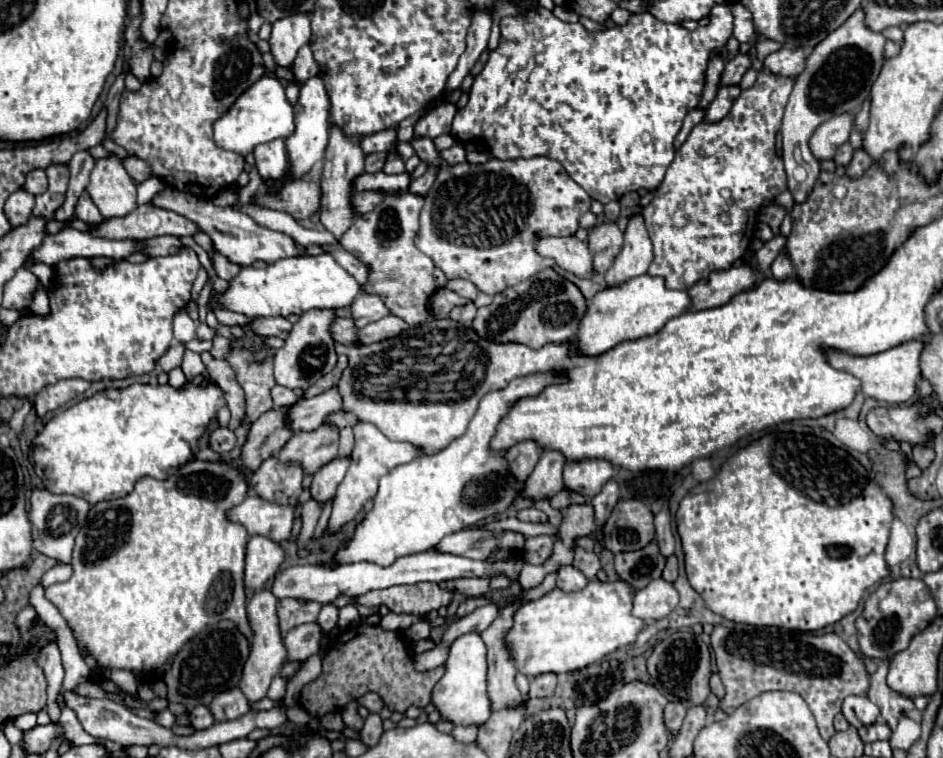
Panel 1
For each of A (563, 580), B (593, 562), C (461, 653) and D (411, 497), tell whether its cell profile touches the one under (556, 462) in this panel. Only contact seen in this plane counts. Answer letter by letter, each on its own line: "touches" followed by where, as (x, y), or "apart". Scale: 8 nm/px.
A: apart
B: apart
C: apart
D: touches (522, 489)

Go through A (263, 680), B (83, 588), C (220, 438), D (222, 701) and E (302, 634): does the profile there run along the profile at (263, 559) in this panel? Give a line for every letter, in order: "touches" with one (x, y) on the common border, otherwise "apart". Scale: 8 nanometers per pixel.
A: touches (259, 589)
B: touches (244, 565)
C: apart
D: apart
E: apart

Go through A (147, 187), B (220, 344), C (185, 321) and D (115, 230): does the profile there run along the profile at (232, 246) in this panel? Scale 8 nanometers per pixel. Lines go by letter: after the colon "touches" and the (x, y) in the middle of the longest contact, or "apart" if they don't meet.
A: touches (156, 194)
B: apart
C: apart
D: touches (178, 214)

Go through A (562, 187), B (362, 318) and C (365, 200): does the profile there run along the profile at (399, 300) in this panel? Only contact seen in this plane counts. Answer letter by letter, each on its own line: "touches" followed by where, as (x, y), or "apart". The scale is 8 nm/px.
A: touches (416, 235)
B: touches (381, 299)
C: touches (374, 207)

